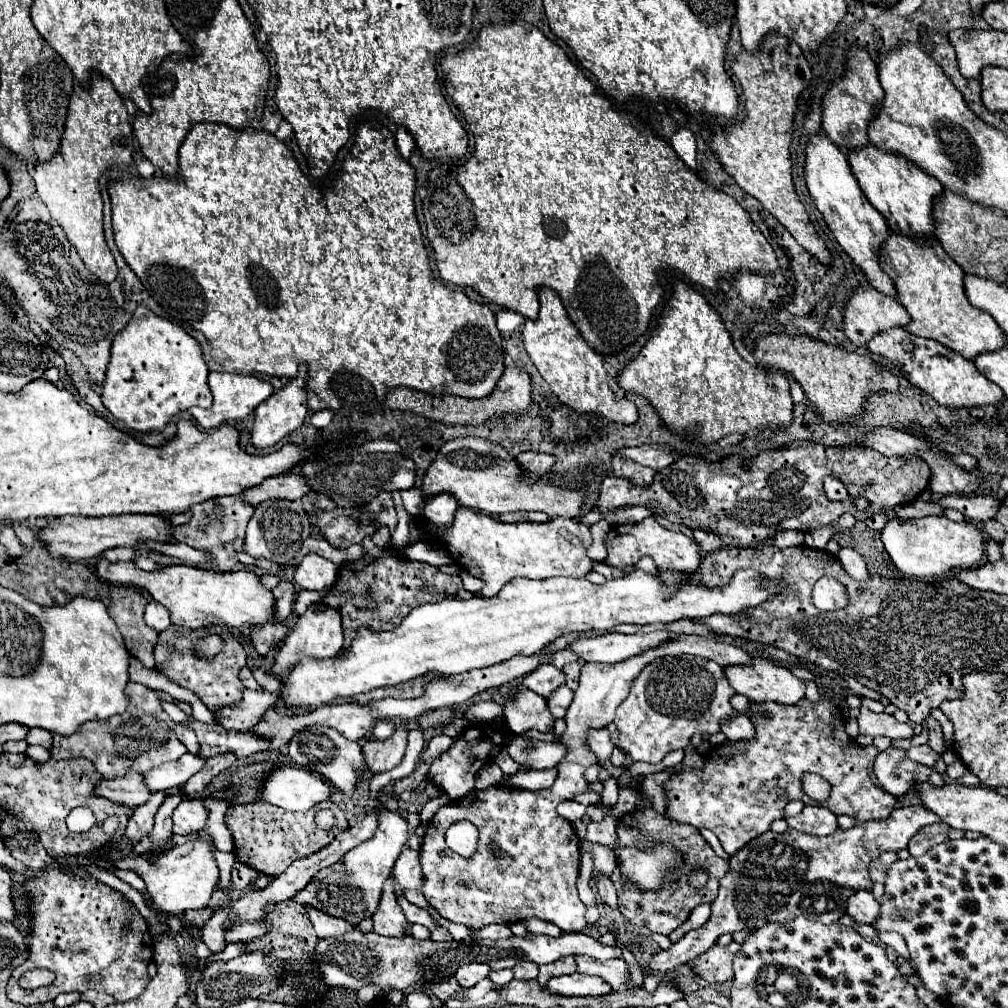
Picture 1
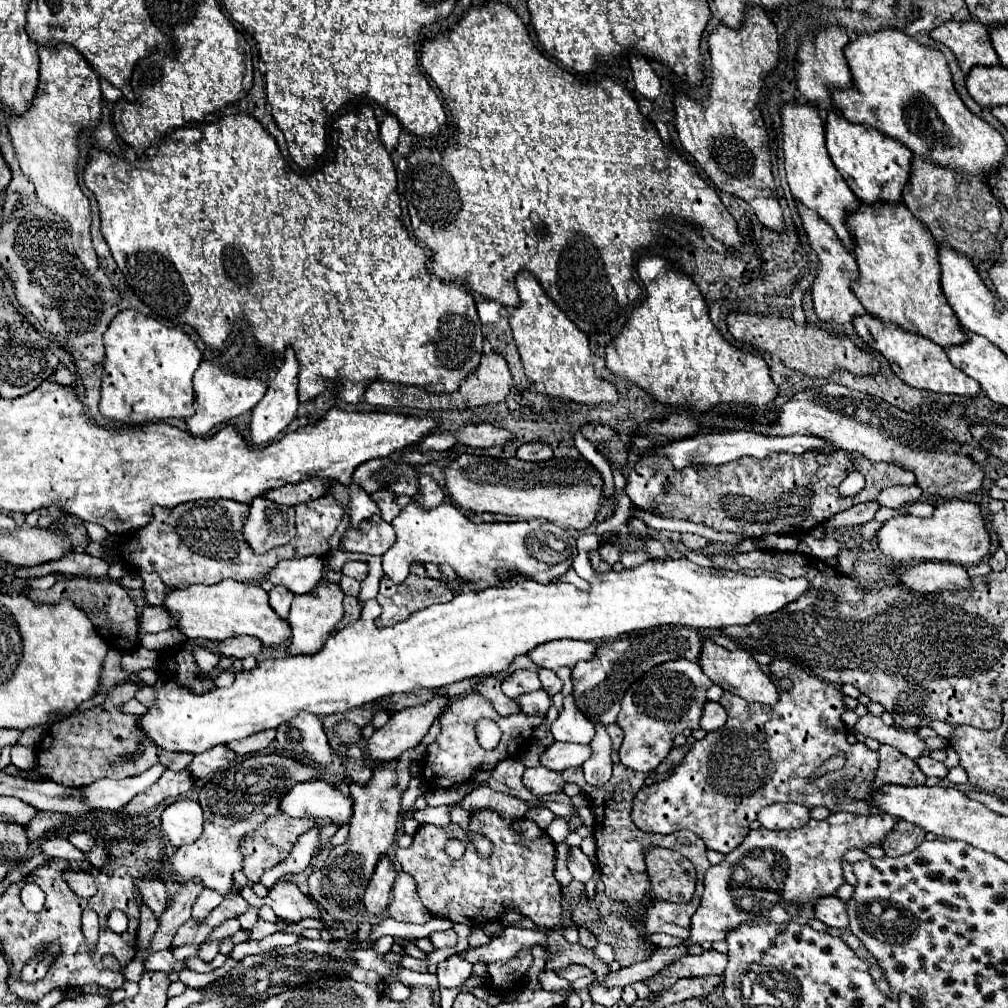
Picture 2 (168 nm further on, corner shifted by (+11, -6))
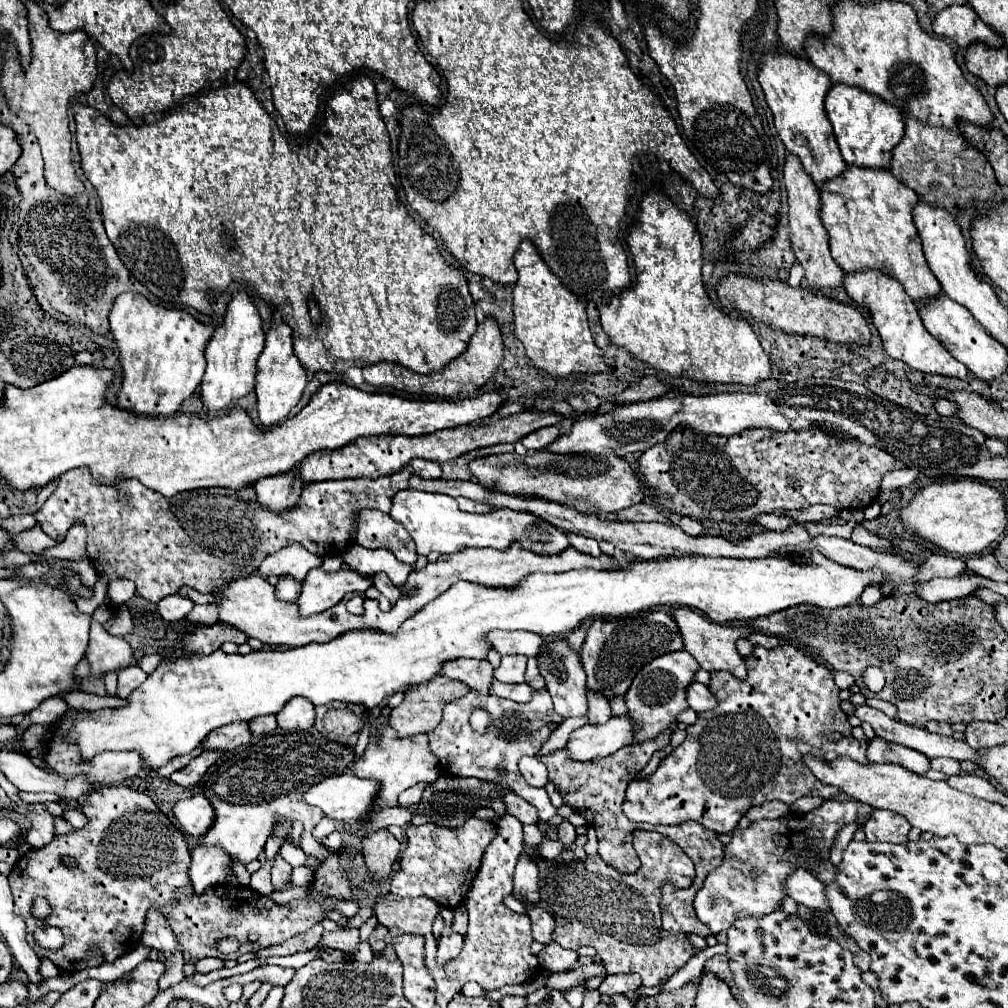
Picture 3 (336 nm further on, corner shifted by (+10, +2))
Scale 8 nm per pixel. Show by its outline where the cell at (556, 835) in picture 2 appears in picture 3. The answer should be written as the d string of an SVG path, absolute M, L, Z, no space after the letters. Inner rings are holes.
M469 690L463 698L449 702L443 710L441 724L429 732L431 752L439 760L439 768L451 776L473 776L481 780L495 780L503 786L509 786L517 796L531 802L541 820L551 820L557 814L557 808L551 804L545 788L533 788L521 776L517 762L521 756L535 756L539 746L563 720L553 710L553 702L547 690L537 690L529 704L517 704L499 696L485 696ZM473 708L485 708L493 716L493 724L487 734L479 736L469 726L469 716Z

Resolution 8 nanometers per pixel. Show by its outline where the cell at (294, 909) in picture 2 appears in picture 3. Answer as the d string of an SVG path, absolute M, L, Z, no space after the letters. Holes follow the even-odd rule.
M275 856L275 866L271 870L271 876L273 876L273 888L275 890L287 890L287 888L295 888L295 884L291 882L291 866L281 858L281 856Z

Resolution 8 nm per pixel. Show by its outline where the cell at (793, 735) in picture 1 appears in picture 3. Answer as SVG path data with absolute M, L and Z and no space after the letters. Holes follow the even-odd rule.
M785 644L785 646L771 648L771 650L761 648L761 646L755 646L753 654L751 654L749 658L745 658L745 664L747 664L747 668L749 668L749 676L747 676L747 680L743 680L743 682L735 680L729 672L713 672L713 674L711 674L709 690L715 694L719 706L717 706L715 710L709 710L709 712L699 714L699 720L697 720L693 726L687 726L687 738L685 738L685 742L683 742L681 746L677 746L667 758L661 760L659 768L649 776L647 782L643 782L643 780L633 780L633 782L629 784L627 796L625 796L625 802L623 802L623 812L625 812L625 816L627 816L629 820L633 820L633 822L637 822L637 824L639 824L639 822L645 822L645 824L653 824L653 826L657 826L657 824L681 824L681 822L693 820L693 822L699 822L699 824L703 824L705 828L713 830L715 834L731 834L731 832L737 828L741 816L745 816L747 810L749 810L751 806L757 806L757 804L763 804L763 802L769 802L769 800L781 800L781 802L793 804L793 802L795 802L797 798L801 798L801 796L821 796L821 798L829 800L829 798L835 798L835 796L841 794L841 790L837 790L835 786L823 784L821 780L817 780L817 778L811 774L811 770L803 764L803 754L805 754L805 752L821 754L823 760L835 760L835 758L839 758L839 756L847 756L847 758L851 758L851 760L855 760L855 762L859 762L859 764L869 764L869 760L867 760L867 756L865 756L865 752L867 752L867 740L855 740L855 738L849 736L849 734L845 734L845 736L843 736L841 740L837 740L837 742L833 742L833 740L829 738L833 732L851 732L851 724L847 722L847 714L841 710L839 688L835 686L833 674L831 674L831 670L829 670L827 666L815 662L813 658L805 656L801 650L795 650L793 646L787 646L787 644Z

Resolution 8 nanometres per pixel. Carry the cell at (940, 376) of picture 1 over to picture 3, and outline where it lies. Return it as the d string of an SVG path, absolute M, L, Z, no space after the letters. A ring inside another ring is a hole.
M857 272L857 274L845 274L845 290L849 298L859 306L867 308L871 314L871 320L883 340L885 352L895 358L905 362L909 368L915 368L925 374L941 374L941 376L951 376L951 378L961 378L965 380L969 376L969 370L965 364L957 362L925 328L921 322L921 316L917 312L917 306L913 300L905 294L901 284L893 280L891 276L885 276L881 272Z

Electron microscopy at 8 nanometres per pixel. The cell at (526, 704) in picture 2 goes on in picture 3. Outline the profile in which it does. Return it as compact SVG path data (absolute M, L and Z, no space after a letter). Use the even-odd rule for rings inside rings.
M493 680L493 696L509 698L513 702L529 702L533 698L533 688L529 684L501 684L499 680Z

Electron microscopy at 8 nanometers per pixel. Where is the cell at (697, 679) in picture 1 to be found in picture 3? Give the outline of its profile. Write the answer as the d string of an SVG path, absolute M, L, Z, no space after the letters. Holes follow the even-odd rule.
M687 650L671 652L659 656L645 664L641 672L631 682L631 688L625 694L625 704L629 710L629 718L633 720L633 744L643 744L647 740L655 740L661 732L669 730L671 724L677 722L677 714L689 708L687 704L687 688L695 682L695 674L701 666Z

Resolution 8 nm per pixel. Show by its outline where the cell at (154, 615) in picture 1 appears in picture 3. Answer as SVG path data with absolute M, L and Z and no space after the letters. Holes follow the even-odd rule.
M179 594L165 596L163 600L157 602L157 610L159 610L159 614L163 616L163 620L167 620L167 622L183 620L183 618L191 612L193 606L195 606L193 600L183 598L183 596L179 596Z

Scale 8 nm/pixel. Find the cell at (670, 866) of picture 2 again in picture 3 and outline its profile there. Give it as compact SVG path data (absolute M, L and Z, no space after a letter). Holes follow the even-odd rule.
M635 830L633 846L641 858L641 868L635 874L619 874L601 856L573 860L569 864L547 862L549 876L547 884L541 884L541 896L551 900L553 910L569 920L567 928L555 926L555 942L571 950L593 946L609 974L639 974L643 986L657 986L681 970L697 952L683 934L665 932L659 918L661 888L665 884L689 888L695 870L691 858L659 832Z

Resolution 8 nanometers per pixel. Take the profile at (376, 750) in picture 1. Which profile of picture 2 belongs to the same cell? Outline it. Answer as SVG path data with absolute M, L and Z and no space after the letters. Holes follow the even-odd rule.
M430 700L416 708L394 712L390 720L372 734L368 740L368 752L372 762L392 762L402 752L416 748L428 734L434 720L448 708L450 700Z

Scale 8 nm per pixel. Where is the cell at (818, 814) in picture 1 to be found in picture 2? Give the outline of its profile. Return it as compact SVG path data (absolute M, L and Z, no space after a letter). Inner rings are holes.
M772 804L768 808L762 808L762 812L758 814L758 822L768 830L800 828L808 820L808 808L800 804Z

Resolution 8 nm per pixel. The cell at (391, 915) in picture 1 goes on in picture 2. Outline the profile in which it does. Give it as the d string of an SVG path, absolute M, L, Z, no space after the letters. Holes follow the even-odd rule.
M384 854L380 858L380 862L376 864L376 870L368 882L366 894L364 894L364 906L370 914L380 916L386 906L390 904L390 892L392 892L392 884L396 878L396 870L390 862L390 856Z

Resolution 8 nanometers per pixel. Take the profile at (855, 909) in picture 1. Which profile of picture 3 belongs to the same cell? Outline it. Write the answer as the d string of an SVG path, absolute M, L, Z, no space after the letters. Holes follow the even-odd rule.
M799 868L797 872L793 872L793 876L789 876L787 892L797 904L803 904L811 910L831 912L825 896L825 884L817 880L813 874L809 874L807 870Z

